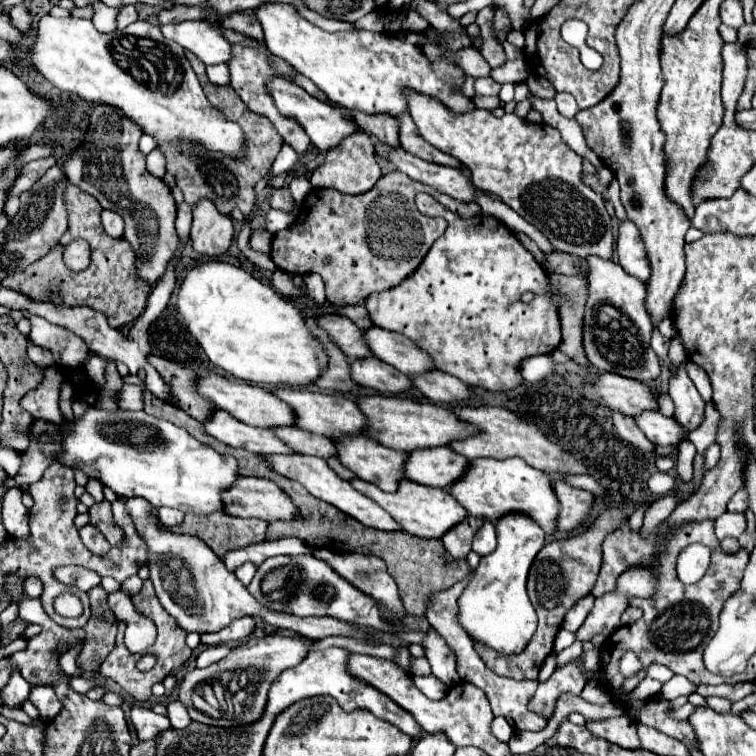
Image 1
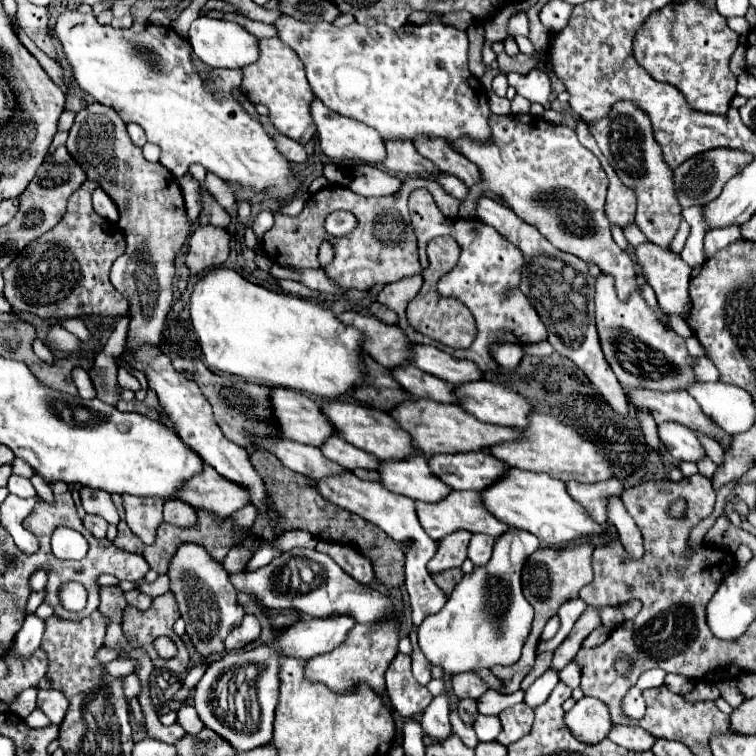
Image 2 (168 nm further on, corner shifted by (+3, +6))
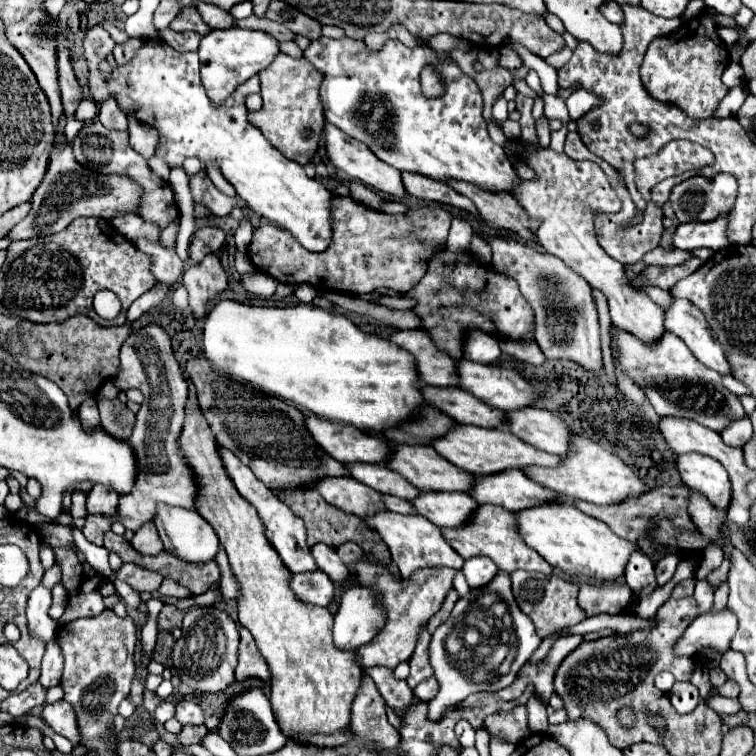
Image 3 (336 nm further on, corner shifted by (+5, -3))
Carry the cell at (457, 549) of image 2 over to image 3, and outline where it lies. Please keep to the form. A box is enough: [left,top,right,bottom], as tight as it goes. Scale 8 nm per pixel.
[354,561,456,669]

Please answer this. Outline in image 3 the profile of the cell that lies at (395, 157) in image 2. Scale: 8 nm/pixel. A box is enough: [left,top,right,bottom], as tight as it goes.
[402,173,480,219]

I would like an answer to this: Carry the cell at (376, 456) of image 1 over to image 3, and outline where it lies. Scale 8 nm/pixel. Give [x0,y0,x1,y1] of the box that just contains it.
[410,491,478,527]

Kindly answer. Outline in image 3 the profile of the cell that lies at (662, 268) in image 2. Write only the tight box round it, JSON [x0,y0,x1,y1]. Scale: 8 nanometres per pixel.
[664,297,730,373]

